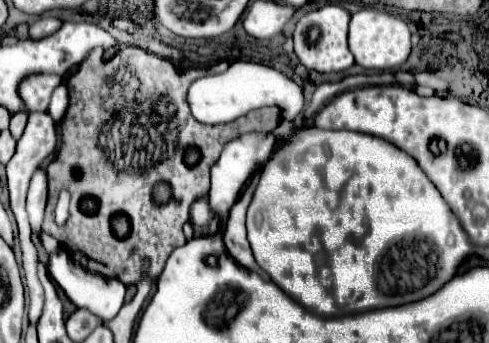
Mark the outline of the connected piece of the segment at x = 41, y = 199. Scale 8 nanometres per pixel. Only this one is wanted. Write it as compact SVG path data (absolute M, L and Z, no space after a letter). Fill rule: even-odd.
M37 170L31 178L31 186L29 186L29 194L27 194L27 212L29 212L31 230L35 236L41 234L45 202L47 202L47 176L43 170Z

